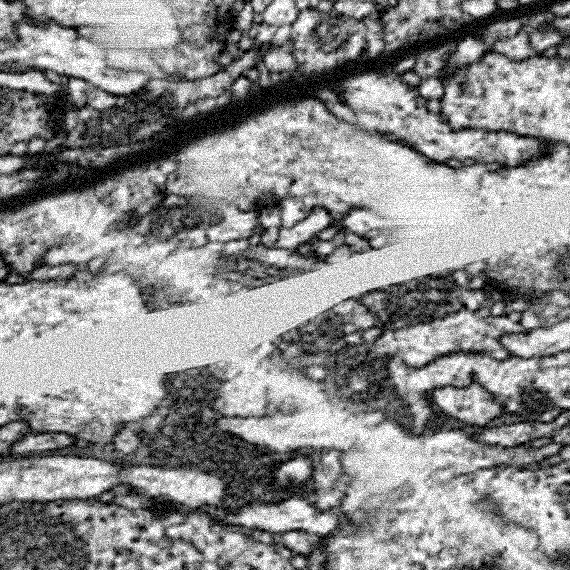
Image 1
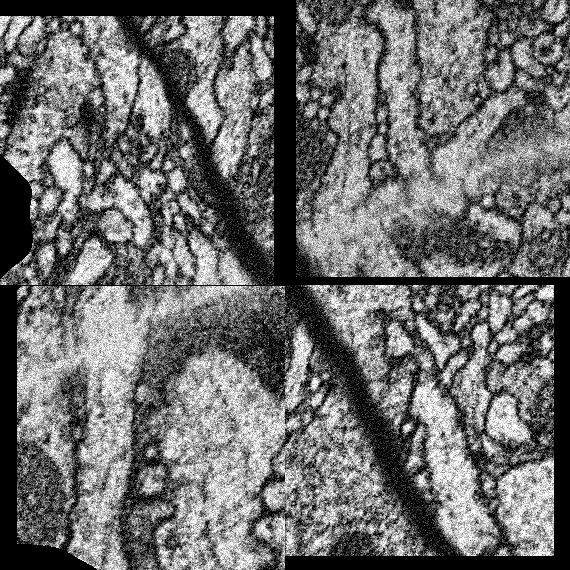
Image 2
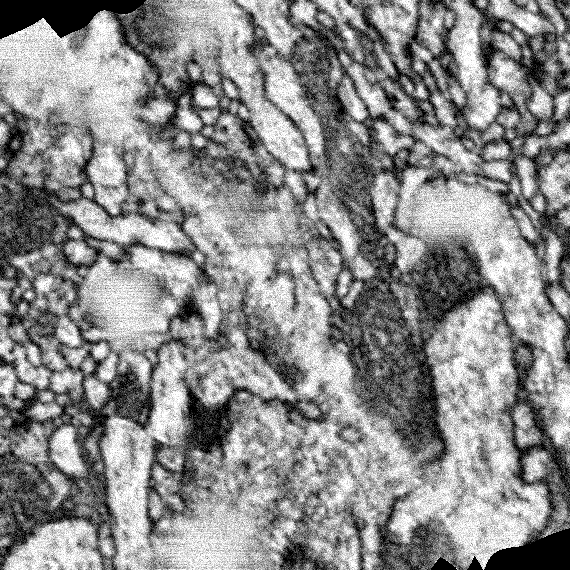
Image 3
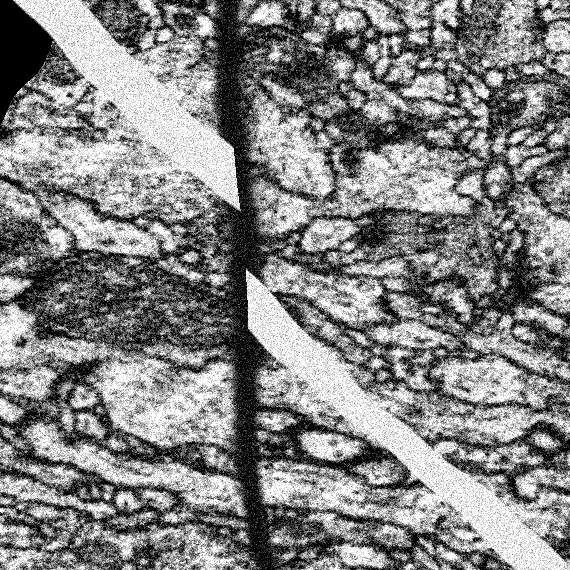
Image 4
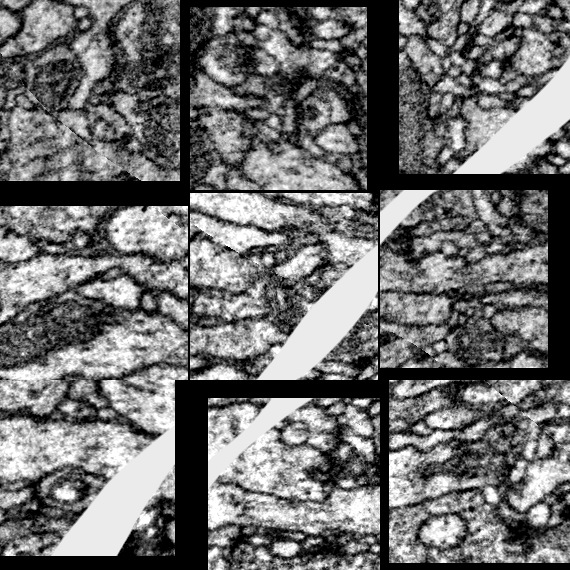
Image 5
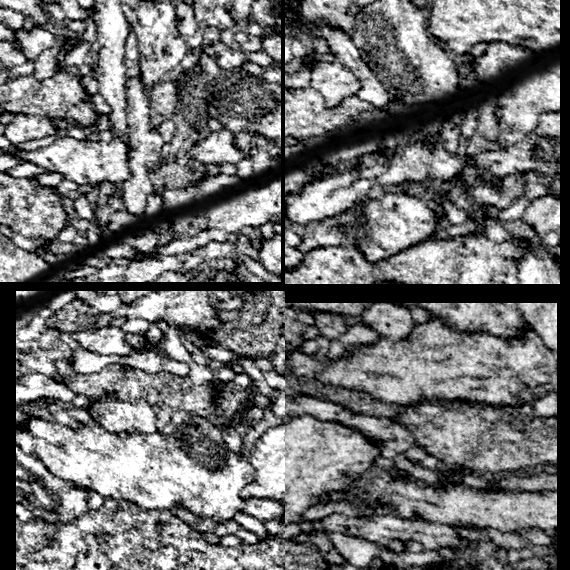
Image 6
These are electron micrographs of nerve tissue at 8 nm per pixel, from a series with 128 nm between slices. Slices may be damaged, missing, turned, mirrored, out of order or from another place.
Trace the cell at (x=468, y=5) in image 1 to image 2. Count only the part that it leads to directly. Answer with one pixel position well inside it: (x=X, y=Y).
(x=565, y=119)

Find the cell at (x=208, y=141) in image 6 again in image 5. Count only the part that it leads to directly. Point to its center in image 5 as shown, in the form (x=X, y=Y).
(x=336, y=140)

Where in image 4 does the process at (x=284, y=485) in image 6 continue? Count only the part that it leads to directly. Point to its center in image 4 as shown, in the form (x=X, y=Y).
(x=159, y=403)

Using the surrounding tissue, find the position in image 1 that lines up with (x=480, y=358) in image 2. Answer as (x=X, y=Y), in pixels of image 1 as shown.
(x=236, y=73)

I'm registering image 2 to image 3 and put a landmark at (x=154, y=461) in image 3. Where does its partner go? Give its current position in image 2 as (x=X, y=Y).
(x=410, y=435)

